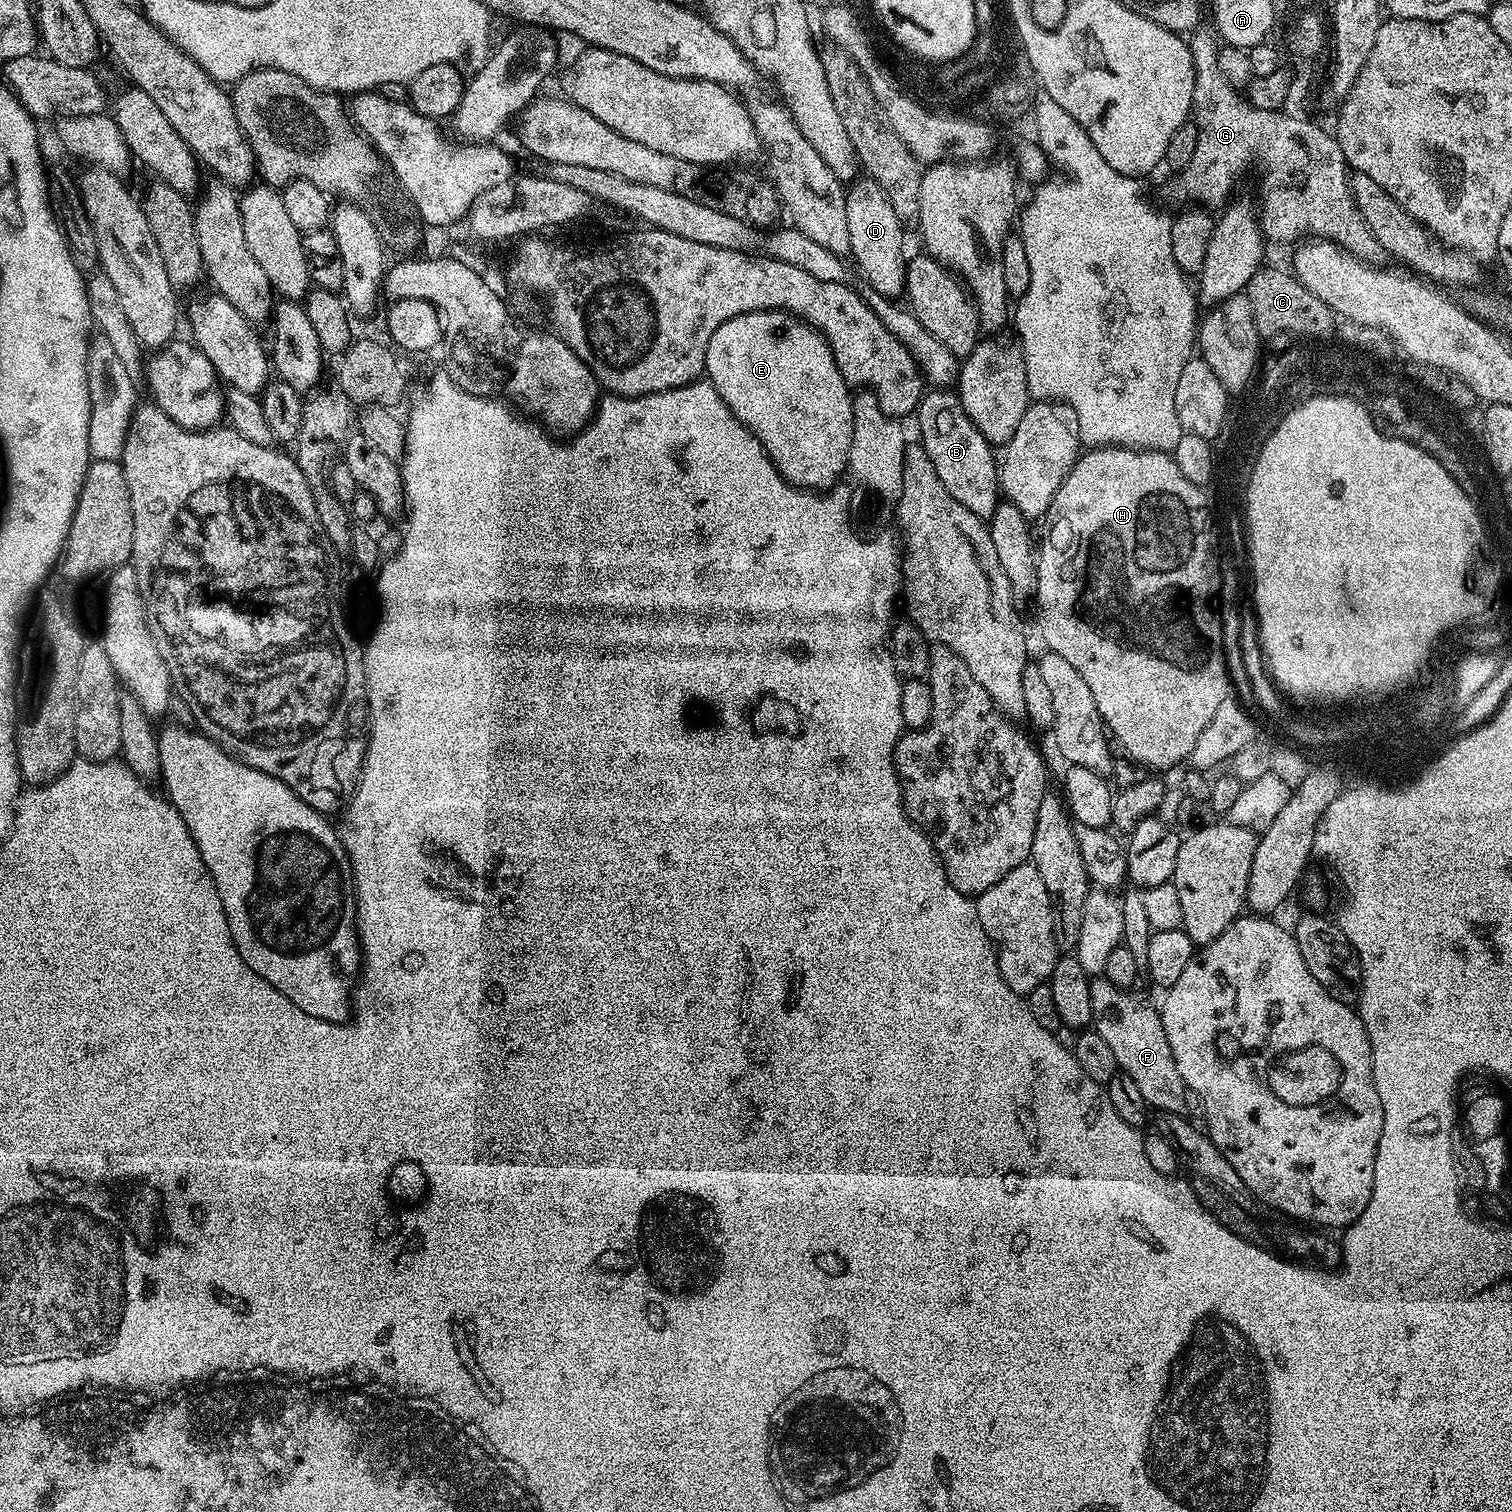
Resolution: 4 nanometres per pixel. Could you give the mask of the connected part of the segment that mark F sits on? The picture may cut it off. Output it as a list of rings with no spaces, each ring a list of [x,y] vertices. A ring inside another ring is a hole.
[[[1103,976],[1092,980],[1090,1006],[1093,1031],[1109,1043],[1117,1067],[1134,1080],[1147,1107],[1156,1108],[1155,1111],[1164,1114],[1183,1115],[1187,1111],[1185,1098],[1188,1091],[1173,1060],[1173,1051],[1166,1040],[1159,1011],[1134,995],[1134,992],[1114,986]]]

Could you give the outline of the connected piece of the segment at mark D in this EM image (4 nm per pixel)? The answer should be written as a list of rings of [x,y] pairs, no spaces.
[[[857,178],[847,185],[845,194],[846,227],[850,230],[850,256],[855,267],[860,267],[860,272],[867,284],[872,286],[878,294],[897,298],[903,297],[906,292],[904,273],[906,271],[906,255],[904,256],[904,228],[898,214],[894,212],[893,206],[887,200],[882,186],[869,178]]]

